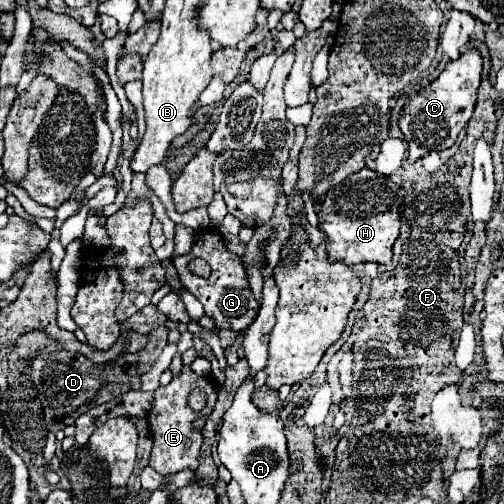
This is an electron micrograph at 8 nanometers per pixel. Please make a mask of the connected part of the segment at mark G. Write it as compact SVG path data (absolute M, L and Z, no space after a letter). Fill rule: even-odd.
M213 230L201 232L197 236L197 242L193 244L191 252L187 256L177 256L173 260L173 264L179 272L179 278L181 278L183 286L203 304L205 314L215 320L217 328L231 328L231 330L241 332L255 320L255 316L259 312L259 302L257 302L257 298L253 296L253 292L249 288L249 282L245 278L243 262L237 254L227 250L225 240L219 232L213 232ZM195 258L203 258L211 266L211 276L209 278L199 278L199 276L189 272L187 266Z

